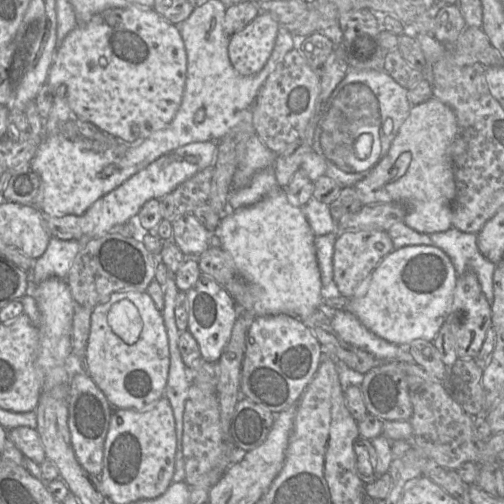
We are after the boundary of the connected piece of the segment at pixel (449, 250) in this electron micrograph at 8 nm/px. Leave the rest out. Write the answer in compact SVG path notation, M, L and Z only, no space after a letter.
M451 227L429 235L431 245L438 247L452 261L458 274L473 271L487 301L493 303L493 273L496 264L486 259L478 249L477 234L462 232Z

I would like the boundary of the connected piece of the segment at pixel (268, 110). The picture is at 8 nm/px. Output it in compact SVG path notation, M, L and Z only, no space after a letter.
M296 48L288 51L261 86L252 107L252 124L256 135L267 148L274 153L281 153L299 139L316 111L320 91L321 77L312 70L305 56Z

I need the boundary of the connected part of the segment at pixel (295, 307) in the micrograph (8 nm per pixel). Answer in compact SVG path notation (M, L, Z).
M285 188L272 190L253 205L226 211L213 235L220 246L232 256L245 280L243 292L231 295L242 313L254 317L287 314L300 319L321 306L322 282L314 246L315 237L301 207L289 201Z

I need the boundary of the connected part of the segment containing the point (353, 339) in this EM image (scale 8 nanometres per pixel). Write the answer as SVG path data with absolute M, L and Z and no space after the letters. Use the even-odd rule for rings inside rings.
M347 310L335 311L330 317L336 334L346 343L365 350L382 360L398 360L414 363L408 346L392 344L367 329L359 319Z

